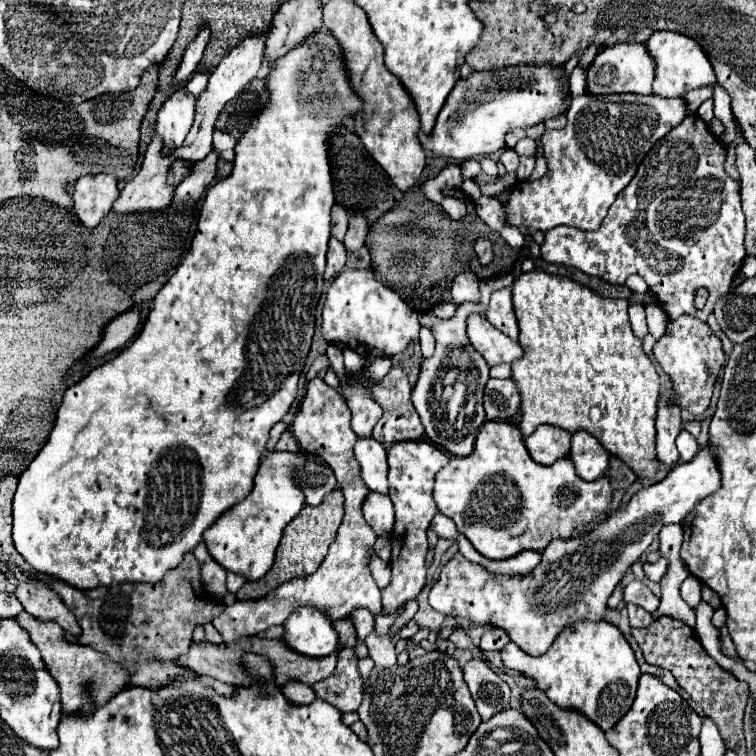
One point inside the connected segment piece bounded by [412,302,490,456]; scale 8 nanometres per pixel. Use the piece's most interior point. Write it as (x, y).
(448, 395)

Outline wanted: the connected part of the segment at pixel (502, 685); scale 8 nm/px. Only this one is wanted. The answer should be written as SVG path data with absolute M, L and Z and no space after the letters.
M472 658L464 664L464 680L476 702L482 720L490 720L496 712L502 712L510 704L508 684L482 660Z

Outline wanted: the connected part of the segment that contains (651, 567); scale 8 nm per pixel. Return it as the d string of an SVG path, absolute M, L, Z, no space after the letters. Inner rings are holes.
M660 558L656 564L650 564L650 562L644 562L644 574L652 580L652 582L658 582L666 572L666 560Z

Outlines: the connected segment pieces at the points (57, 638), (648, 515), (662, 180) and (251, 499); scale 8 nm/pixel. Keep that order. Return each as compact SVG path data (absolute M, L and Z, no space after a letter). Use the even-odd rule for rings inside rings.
M26 610L20 612L18 616L20 626L24 626L32 638L32 642L36 642L36 646L42 652L42 658L48 666L48 670L52 672L52 676L56 678L56 682L60 682L60 690L62 690L62 702L64 702L64 714L72 714L72 710L80 710L80 690L88 684L92 686L92 700L98 706L100 702L106 702L112 694L116 694L116 690L122 690L122 686L128 682L130 674L124 666L118 666L108 654L92 650L90 646L78 644L78 642L68 642L64 640L64 630L58 622L48 620L42 622L38 618L34 618L32 614L28 614Z
M708 442L688 464L676 464L668 476L648 488L638 490L632 500L628 502L626 510L616 510L610 518L594 528L594 532L582 538L570 540L556 540L544 550L542 562L536 570L524 578L506 578L506 576L492 576L484 568L470 564L462 554L456 554L440 572L438 582L430 590L430 606L444 616L460 616L472 624L488 624L508 632L510 640L518 644L526 654L540 656L544 654L552 640L560 634L560 630L576 620L600 620L604 618L606 602L614 592L616 584L622 580L628 566L640 560L642 552L650 546L650 542L658 536L664 524L678 524L682 522L696 506L696 502L708 498L710 494L718 492L722 486L722 474L716 458L716 448Z
M688 114L680 126L672 128L670 134L652 146L644 162L638 166L632 182L616 196L600 228L594 232L570 226L556 226L548 230L542 244L542 260L578 268L590 276L600 276L610 284L624 284L630 274L640 274L648 282L648 288L658 296L658 304L670 320L690 314L706 322L714 312L716 300L730 292L732 280L736 278L746 256L746 218L740 204L738 184L726 174L724 160L726 148L712 134L710 126L700 116ZM698 288L708 288L710 292L710 298L702 310L694 306Z
M274 452L262 458L260 470L254 478L252 492L242 502L226 510L204 532L204 542L208 546L208 552L220 566L224 566L230 572L242 574L248 580L258 580L272 568L274 552L282 538L282 530L306 506L306 494L296 484L296 472L304 470L310 460L314 460L310 452L290 452L290 454Z

